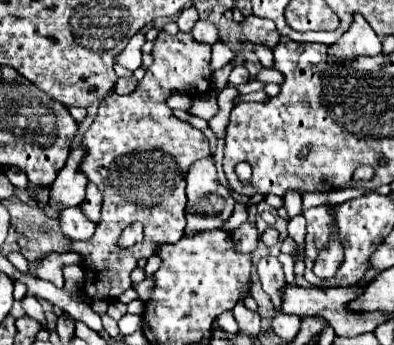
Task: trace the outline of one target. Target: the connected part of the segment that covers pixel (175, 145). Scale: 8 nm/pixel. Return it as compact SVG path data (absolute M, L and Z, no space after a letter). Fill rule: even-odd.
M161 32L155 40L153 48L153 64L149 66L145 78L139 82L137 90L129 96L119 94L107 94L103 102L99 104L97 118L93 120L91 128L85 132L83 142L87 142L87 158L83 158L83 172L91 182L95 182L103 194L103 208L101 208L101 220L95 228L95 234L87 242L71 242L67 248L73 252L79 252L85 256L83 270L85 270L85 294L91 300L113 300L121 292L125 292L131 286L129 274L137 266L139 258L147 258L155 252L155 246L165 242L177 242L183 236L185 230L185 176L193 162L207 158L209 152L209 140L205 134L197 128L193 128L189 122L179 120L173 110L167 106L167 98L173 96L173 92L181 94L205 94L211 90L211 46L197 42L191 34L179 32L177 36L171 36L167 32ZM131 222L143 222L145 224L145 240L141 244L135 244L131 248L121 250L117 246L119 234L125 226Z

